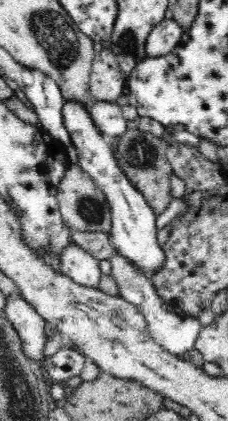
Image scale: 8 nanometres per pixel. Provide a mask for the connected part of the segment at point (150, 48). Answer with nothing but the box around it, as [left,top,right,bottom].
[146,17,185,57]

